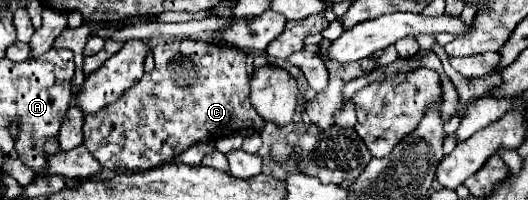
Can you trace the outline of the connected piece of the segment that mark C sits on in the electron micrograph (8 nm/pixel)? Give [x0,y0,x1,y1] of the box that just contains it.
[83,40,265,168]

